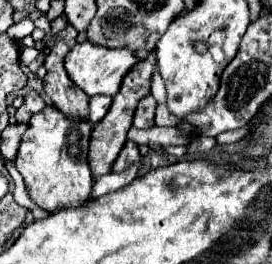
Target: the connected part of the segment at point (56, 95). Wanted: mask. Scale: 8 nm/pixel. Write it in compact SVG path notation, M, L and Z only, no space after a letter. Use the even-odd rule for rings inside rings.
M57 42L51 52L45 58L45 84L43 90L71 122L83 122L89 120L89 96L83 96L75 84L71 84L71 78L67 76L63 68L63 58L69 52L69 46L65 42Z

